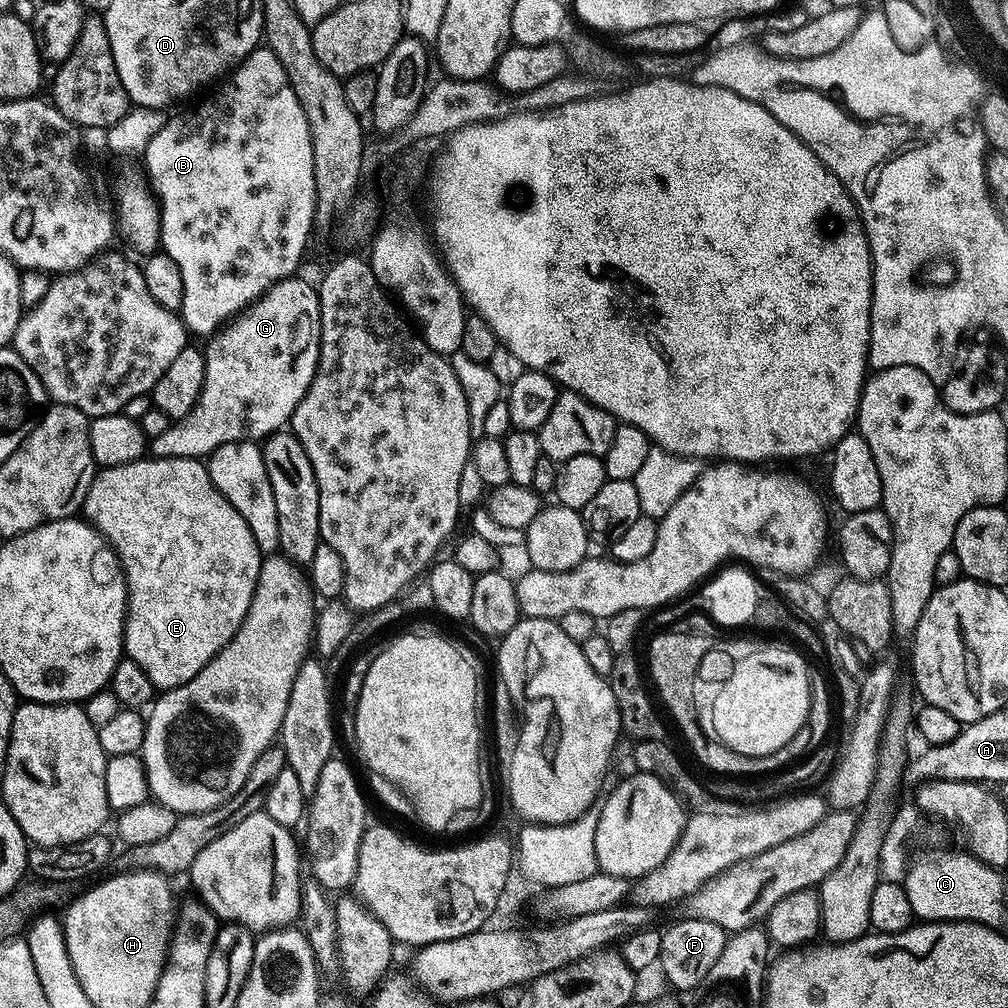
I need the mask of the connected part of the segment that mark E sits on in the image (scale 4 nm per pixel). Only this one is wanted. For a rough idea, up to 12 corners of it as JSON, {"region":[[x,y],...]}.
{"region":[[207,467],[100,468],[83,515],[128,587],[124,652],[190,682],[262,553]]}

